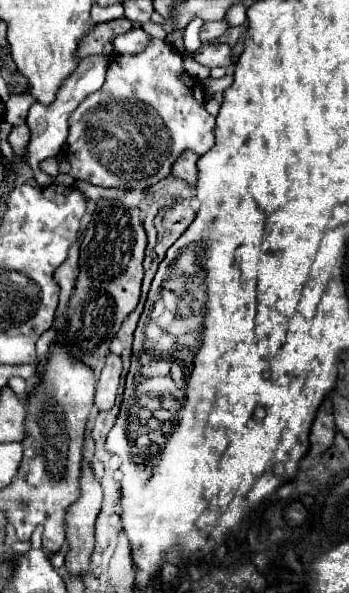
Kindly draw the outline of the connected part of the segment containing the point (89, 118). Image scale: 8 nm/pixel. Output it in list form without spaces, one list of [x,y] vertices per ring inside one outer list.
[[[151,38],[149,44],[147,44],[147,48],[141,54],[137,54],[137,56],[113,56],[113,62],[109,64],[109,70],[107,70],[107,78],[105,78],[103,88],[97,90],[97,92],[93,92],[93,94],[89,94],[81,102],[81,106],[71,114],[71,118],[69,118],[69,136],[67,136],[67,144],[65,144],[63,150],[71,158],[71,172],[69,174],[73,178],[77,178],[77,180],[87,180],[87,182],[91,182],[95,186],[103,186],[103,188],[123,188],[123,190],[137,188],[137,190],[145,190],[145,188],[151,188],[151,186],[159,184],[161,180],[165,180],[171,174],[171,166],[181,156],[181,152],[191,150],[197,156],[203,156],[207,150],[211,150],[213,144],[215,144],[213,128],[215,128],[215,116],[211,116],[209,112],[205,112],[205,90],[183,68],[183,56],[175,50],[175,46],[167,44],[165,40]]]

